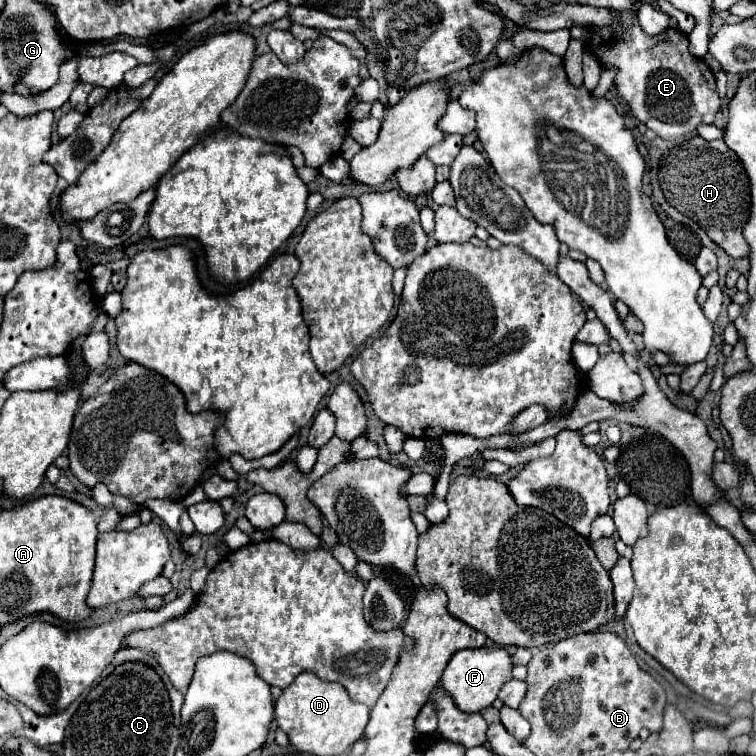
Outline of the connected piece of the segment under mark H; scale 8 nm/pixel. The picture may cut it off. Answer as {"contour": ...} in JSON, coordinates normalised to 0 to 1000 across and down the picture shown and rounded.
{"contour":[[[927,180],[888,196],[882,212],[877,206],[872,217],[872,241],[880,262],[901,283],[922,294],[935,312],[970,341],[991,341],[991,323],[983,315],[983,299],[993,283],[993,249],[991,233],[972,206],[970,198],[956,188],[933,188]]]}

